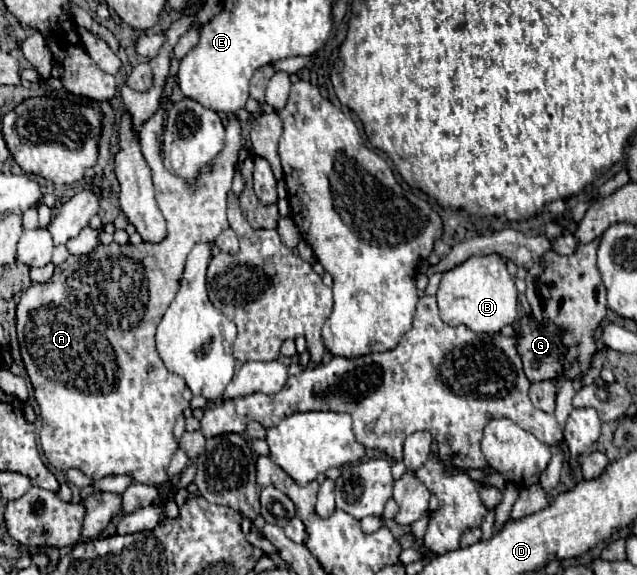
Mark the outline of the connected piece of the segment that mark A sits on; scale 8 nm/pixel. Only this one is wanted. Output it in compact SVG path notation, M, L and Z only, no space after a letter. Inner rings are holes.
M159 108L145 124L139 134L143 158L147 160L155 186L157 206L167 222L167 238L163 242L141 242L141 244L99 244L91 254L69 256L61 266L55 266L53 276L47 282L31 284L17 308L17 338L21 346L21 358L29 380L35 390L43 426L39 440L49 464L61 472L79 468L91 480L101 480L113 474L129 474L135 482L147 486L167 484L169 462L181 446L189 460L195 460L205 450L205 436L201 430L193 434L185 432L181 444L173 438L173 426L177 414L181 414L189 402L183 400L181 392L185 380L169 372L155 348L155 328L161 322L167 306L179 290L183 276L185 258L197 242L213 242L225 228L227 222L227 192L235 174L235 160L241 148L241 126L239 120L229 120L225 128L225 146L215 156L215 162L199 174L199 182L191 186L185 178L169 172L161 158L161 134L163 134L165 110Z

